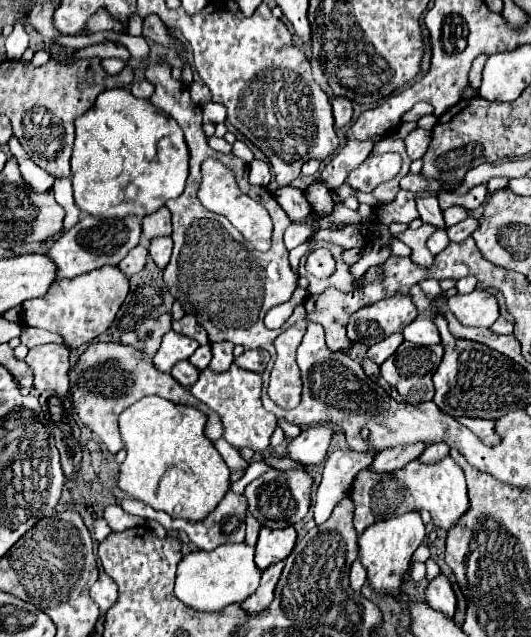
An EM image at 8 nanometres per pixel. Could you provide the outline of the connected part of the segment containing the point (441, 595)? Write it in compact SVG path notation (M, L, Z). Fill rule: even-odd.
M443 573L437 575L431 583L427 583L427 587L425 587L425 599L427 599L427 603L433 605L435 609L441 609L445 615L453 617L457 599L455 599L455 593L453 593L453 589L451 589L449 579L447 579Z

